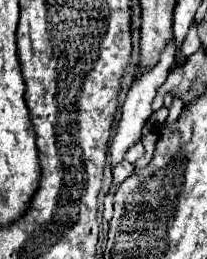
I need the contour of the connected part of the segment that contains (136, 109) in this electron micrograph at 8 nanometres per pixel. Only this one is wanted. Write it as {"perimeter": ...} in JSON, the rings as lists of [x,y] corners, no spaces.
{"perimeter":[[[169,43],[169,47],[165,49],[165,53],[161,53],[161,59],[159,59],[157,67],[153,67],[153,71],[137,77],[135,83],[131,85],[131,89],[129,89],[129,93],[127,93],[127,99],[125,99],[125,103],[123,103],[123,109],[121,109],[121,119],[119,119],[119,123],[117,123],[117,133],[115,133],[115,137],[113,137],[113,141],[111,141],[111,147],[109,147],[111,169],[115,169],[115,167],[125,159],[129,147],[133,147],[137,141],[141,141],[141,135],[143,135],[141,131],[143,131],[145,123],[149,121],[149,117],[153,115],[153,107],[151,107],[151,105],[153,105],[153,97],[155,97],[157,89],[165,83],[165,79],[167,79],[167,75],[169,75],[169,67],[171,67],[171,63],[173,63],[173,55],[175,55],[175,43]]]}

